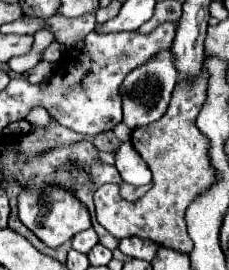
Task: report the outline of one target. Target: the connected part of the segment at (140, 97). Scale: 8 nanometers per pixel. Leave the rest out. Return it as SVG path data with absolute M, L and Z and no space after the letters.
M171 48L167 50L159 50L149 62L141 64L139 68L133 68L123 84L121 84L121 100L123 100L123 124L129 126L131 130L137 126L145 126L151 124L155 120L159 120L171 100L171 92L177 86L177 66L175 66L175 54L171 52Z

